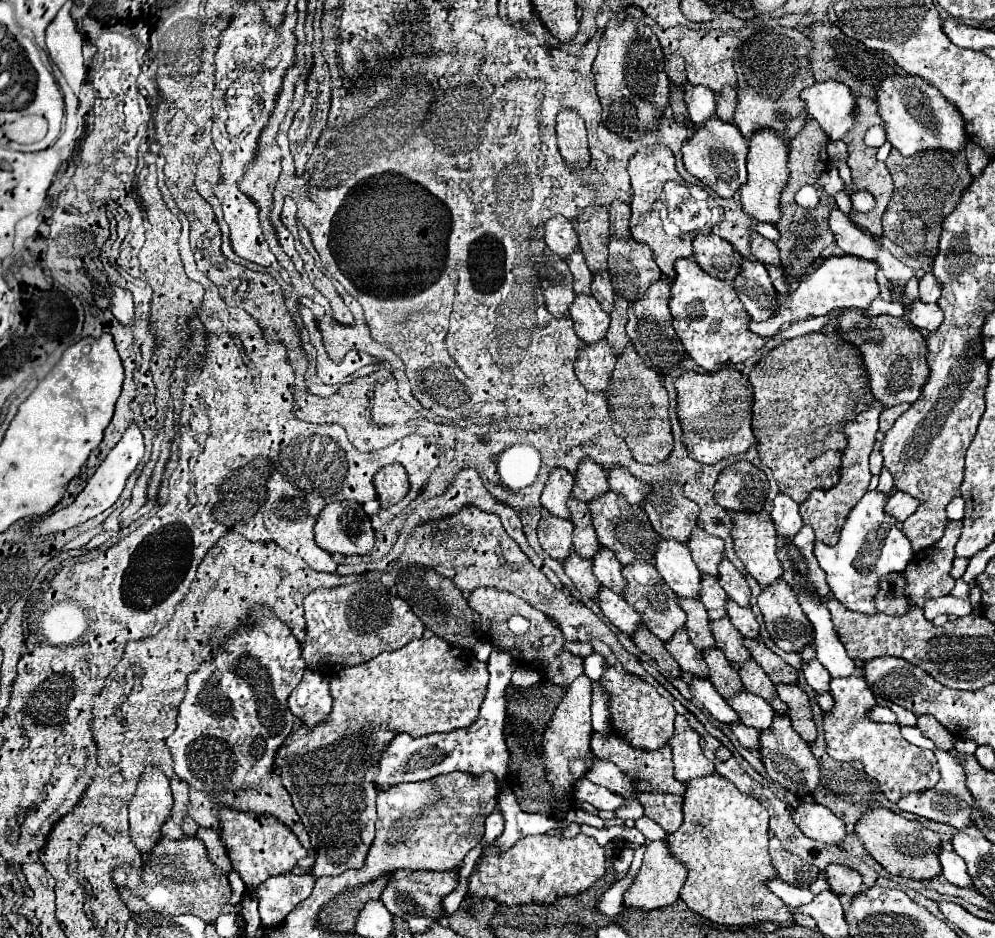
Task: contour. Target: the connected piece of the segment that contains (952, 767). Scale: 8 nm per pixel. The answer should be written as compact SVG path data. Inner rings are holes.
M937 748L935 756L937 756L937 762L939 762L939 772L941 772L939 784L935 788L923 792L923 794L907 794L907 796L903 796L897 802L897 806L903 812L911 812L911 814L935 820L935 822L951 824L957 830L965 830L971 824L971 802L973 802L969 790L965 788L965 772L963 772L961 764L955 760L955 756L951 752L945 752L945 750Z

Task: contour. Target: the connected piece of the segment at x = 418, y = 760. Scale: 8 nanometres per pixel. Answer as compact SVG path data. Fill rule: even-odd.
M493 644L493 652L487 660L489 666L489 690L481 704L477 720L467 728L457 728L445 734L425 734L419 738L413 738L411 734L397 734L393 742L389 742L389 748L381 752L379 758L379 774L375 778L377 788L389 788L403 782L421 782L435 778L439 774L447 774L449 770L463 770L471 774L483 774L493 772L495 776L501 776L501 782L505 784L507 776L507 760L509 752L503 738L503 726L505 726L505 688L511 684L511 674L517 668L515 658L501 650L497 644Z

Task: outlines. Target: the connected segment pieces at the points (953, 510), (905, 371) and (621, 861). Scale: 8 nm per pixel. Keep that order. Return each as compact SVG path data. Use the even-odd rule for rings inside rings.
M953 498L947 506L949 520L961 520L963 518L963 498Z
M845 310L839 318L837 334L857 346L863 354L873 396L885 406L891 408L895 404L909 402L913 404L929 378L929 364L927 364L927 340L917 330L905 324L903 318L893 316L877 316L865 318L861 310Z
M629 846L623 848L623 850L613 858L613 870L615 870L615 878L617 878L617 880L621 880L621 878L627 874L631 862L633 862L633 848L629 848Z

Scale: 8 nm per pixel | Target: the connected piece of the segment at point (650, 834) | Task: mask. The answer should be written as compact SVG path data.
M639 818L637 822L635 822L635 828L639 828L645 836L647 836L647 840L651 842L651 840L667 840L667 834L665 834L665 830L659 826L659 824L655 824L653 820L649 820L649 818Z

